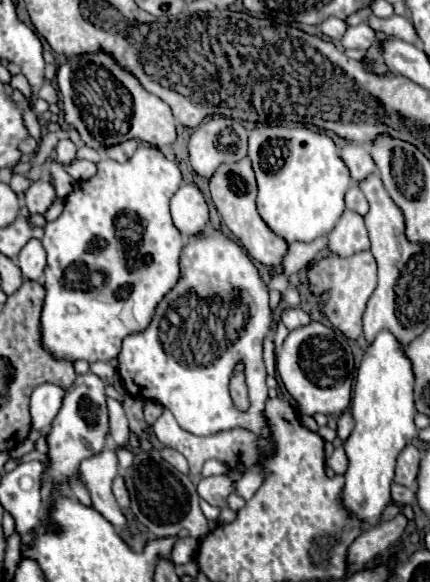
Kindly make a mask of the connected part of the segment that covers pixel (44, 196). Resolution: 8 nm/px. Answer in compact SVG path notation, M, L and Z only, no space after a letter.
M40 179L36 183L32 183L28 189L26 189L26 207L30 213L40 213L44 215L46 209L52 205L52 201L56 199L56 191L54 187Z

